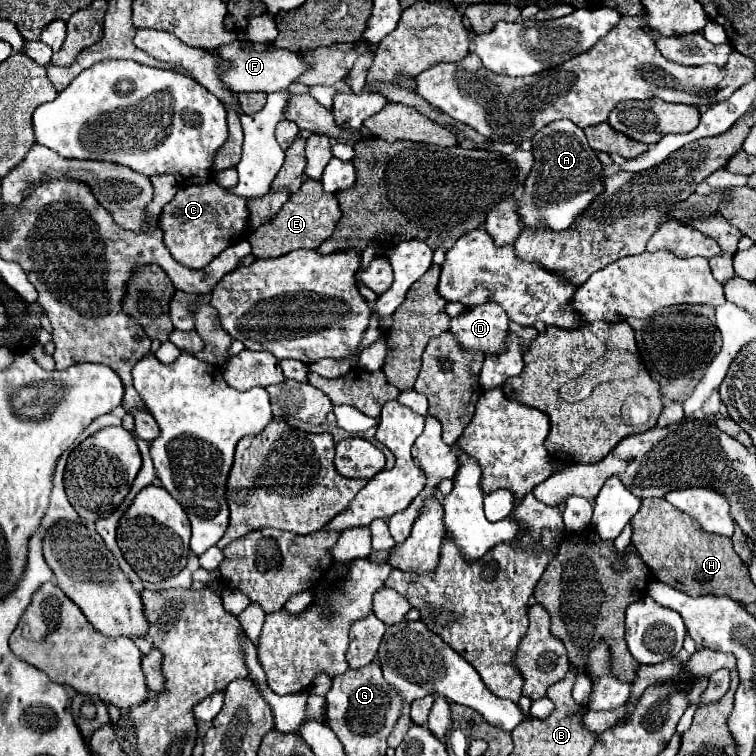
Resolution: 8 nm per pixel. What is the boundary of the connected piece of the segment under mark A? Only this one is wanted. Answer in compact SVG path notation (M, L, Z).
M555 120L533 136L535 164L519 198L519 216L523 226L545 224L551 230L565 230L573 220L603 192L603 164L589 148L585 132L571 120Z

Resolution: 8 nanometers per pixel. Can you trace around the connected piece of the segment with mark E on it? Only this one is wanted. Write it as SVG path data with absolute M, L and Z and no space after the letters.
M305 180L299 192L291 194L289 200L283 204L283 208L275 214L273 220L253 230L249 236L249 244L253 248L255 258L277 258L287 252L299 250L299 248L317 248L325 238L333 234L333 228L337 220L341 218L341 210L335 194L327 194L317 180Z

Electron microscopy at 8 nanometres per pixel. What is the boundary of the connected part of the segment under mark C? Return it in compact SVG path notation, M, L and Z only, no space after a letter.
M213 180L207 184L179 188L175 198L163 208L161 230L163 242L173 258L187 268L205 268L215 256L219 256L231 244L243 240L249 232L247 200L233 196L233 192L221 188Z

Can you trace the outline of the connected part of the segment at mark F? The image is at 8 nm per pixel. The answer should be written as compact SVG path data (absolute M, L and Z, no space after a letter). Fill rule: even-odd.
M235 40L233 44L221 46L215 50L221 58L231 62L231 68L223 74L223 84L231 88L233 92L281 92L287 90L291 84L297 82L297 78L307 72L307 64L299 60L299 56L291 50L279 50L269 44L257 44L257 42L239 42ZM259 88L269 88L269 90L259 90Z

